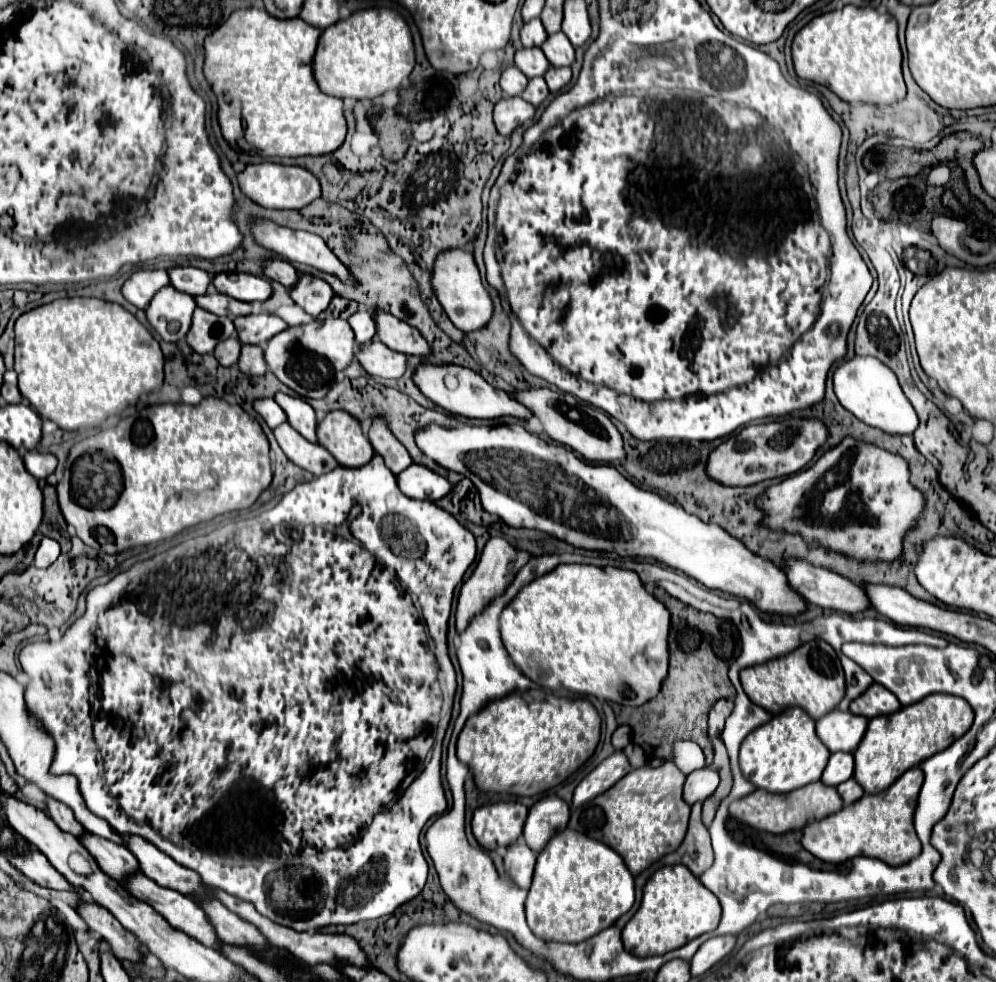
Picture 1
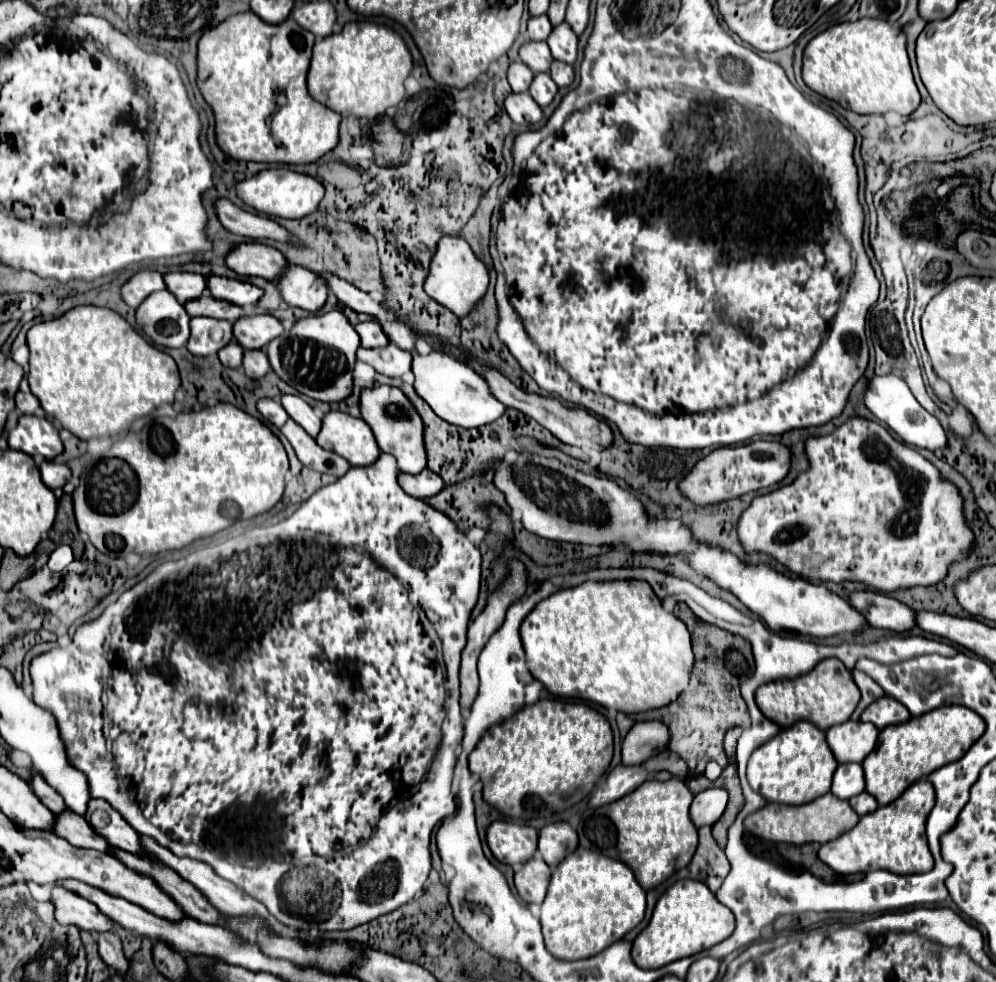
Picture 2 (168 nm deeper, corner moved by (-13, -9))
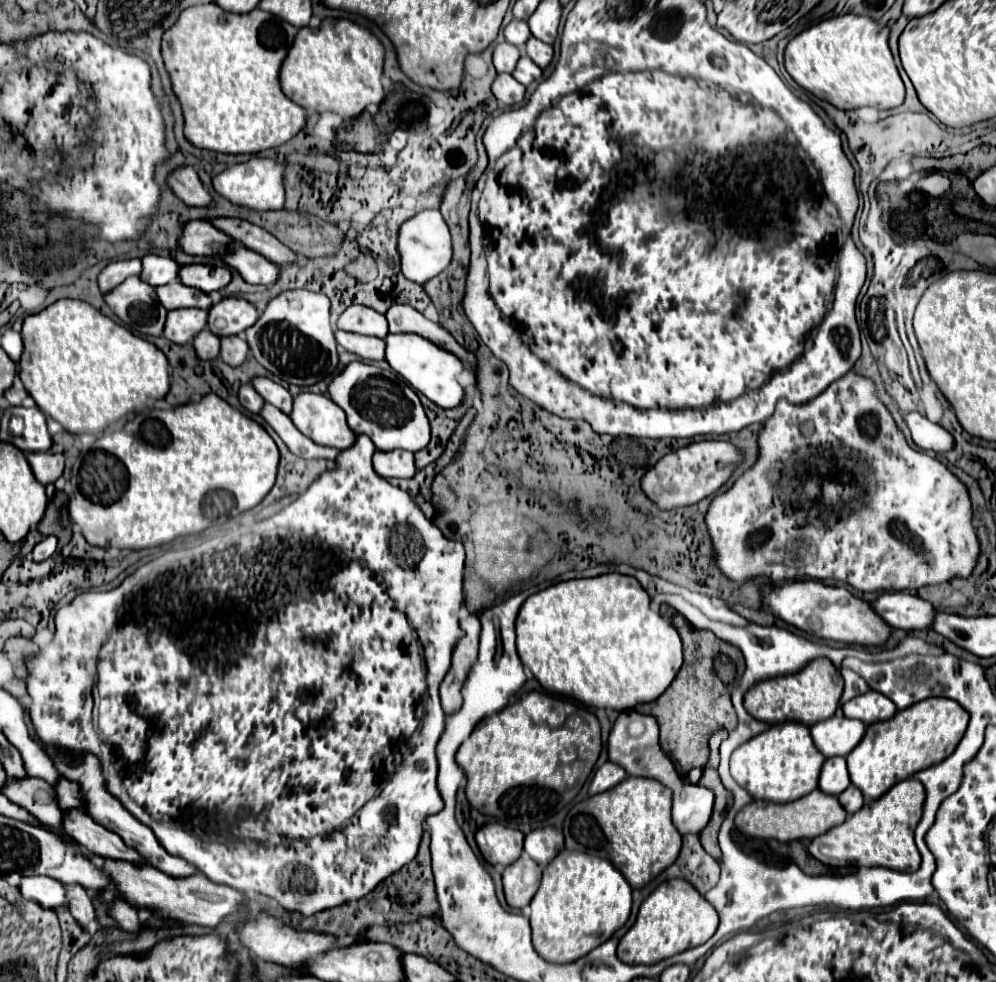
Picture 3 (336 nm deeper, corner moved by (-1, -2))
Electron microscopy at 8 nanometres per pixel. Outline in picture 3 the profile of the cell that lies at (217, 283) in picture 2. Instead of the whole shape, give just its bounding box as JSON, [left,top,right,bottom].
[180,265,232,293]

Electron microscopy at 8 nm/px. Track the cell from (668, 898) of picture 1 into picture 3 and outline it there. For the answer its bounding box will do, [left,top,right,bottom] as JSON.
[618,879,718,965]

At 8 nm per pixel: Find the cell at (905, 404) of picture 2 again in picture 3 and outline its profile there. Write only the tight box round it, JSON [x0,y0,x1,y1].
[902,411,954,453]

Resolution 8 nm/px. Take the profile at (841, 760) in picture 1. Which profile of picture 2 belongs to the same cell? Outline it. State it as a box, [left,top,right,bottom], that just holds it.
[832,764,864,800]

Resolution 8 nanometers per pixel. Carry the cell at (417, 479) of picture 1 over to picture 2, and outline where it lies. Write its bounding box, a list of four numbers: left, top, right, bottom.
[398,468,446,498]

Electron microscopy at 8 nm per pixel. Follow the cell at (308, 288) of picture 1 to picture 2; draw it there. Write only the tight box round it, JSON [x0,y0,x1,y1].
[276,264,328,312]

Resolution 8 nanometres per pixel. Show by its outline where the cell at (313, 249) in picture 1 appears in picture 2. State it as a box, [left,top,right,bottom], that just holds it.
[214,198,288,240]

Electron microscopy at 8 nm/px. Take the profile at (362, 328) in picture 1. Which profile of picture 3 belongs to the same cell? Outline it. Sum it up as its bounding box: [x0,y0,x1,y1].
[338,305,388,339]

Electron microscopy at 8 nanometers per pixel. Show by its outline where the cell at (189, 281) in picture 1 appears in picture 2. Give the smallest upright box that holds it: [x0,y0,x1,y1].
[164,272,206,304]

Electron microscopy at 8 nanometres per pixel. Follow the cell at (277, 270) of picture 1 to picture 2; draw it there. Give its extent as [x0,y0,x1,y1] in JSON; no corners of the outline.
[224,242,286,282]

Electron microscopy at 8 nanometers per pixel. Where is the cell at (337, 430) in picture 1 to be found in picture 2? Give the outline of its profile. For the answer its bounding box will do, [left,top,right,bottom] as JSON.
[316,410,380,466]

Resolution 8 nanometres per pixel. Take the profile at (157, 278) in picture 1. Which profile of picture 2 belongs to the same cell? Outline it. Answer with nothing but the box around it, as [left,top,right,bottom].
[120,270,166,308]

